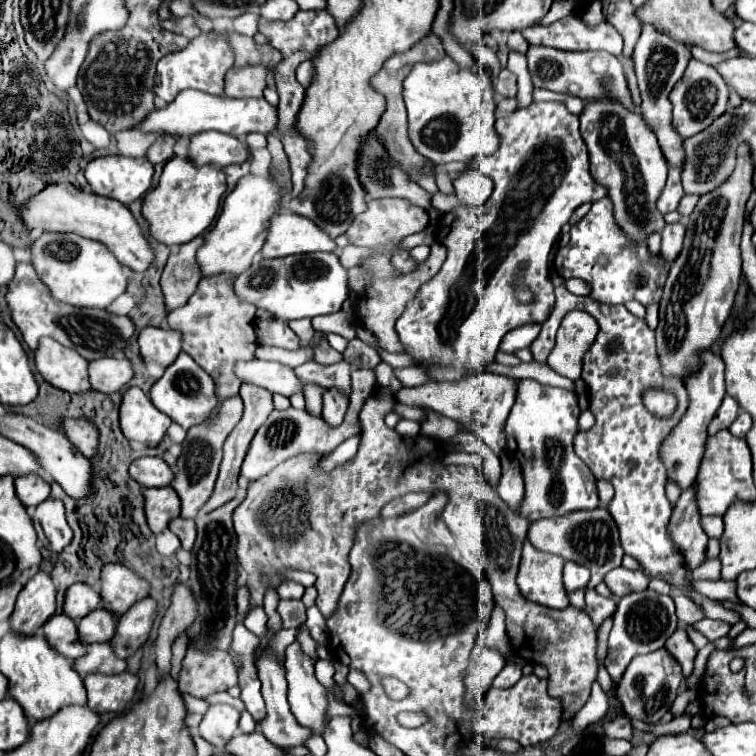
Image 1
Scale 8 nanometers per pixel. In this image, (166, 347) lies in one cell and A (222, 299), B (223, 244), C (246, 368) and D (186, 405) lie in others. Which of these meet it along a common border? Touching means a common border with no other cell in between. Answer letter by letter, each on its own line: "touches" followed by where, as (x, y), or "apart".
A: touches (178, 332)
B: apart
C: apart
D: touches (173, 360)

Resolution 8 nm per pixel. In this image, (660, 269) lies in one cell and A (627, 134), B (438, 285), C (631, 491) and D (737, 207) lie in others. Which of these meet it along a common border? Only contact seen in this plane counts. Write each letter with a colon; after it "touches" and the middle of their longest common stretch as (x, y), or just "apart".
A: touches (618, 225)
B: touches (597, 199)
C: touches (605, 302)
D: touches (660, 297)

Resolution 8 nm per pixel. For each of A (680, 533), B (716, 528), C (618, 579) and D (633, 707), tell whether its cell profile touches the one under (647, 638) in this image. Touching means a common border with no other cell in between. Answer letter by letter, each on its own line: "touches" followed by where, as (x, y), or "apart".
A: apart
B: apart
C: touches (632, 593)
D: touches (633, 658)

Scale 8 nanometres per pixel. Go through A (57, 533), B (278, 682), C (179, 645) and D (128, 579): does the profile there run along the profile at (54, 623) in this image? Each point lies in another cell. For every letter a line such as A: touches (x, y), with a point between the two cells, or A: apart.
A: apart
B: apart
C: apart
D: apart

